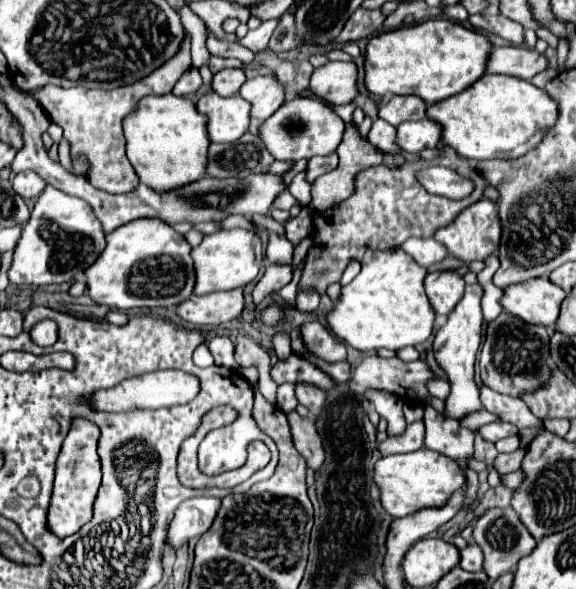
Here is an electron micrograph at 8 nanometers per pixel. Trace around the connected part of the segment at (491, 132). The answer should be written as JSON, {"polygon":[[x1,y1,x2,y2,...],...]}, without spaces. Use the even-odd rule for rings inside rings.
{"polygon":[[483,74,473,86,469,86,461,94,455,94,453,98,427,106,427,116,429,120,441,126,441,142,457,150,461,158,467,158,467,160,517,158,529,152,537,142,541,142,545,132,555,124,557,104,543,90,539,90,527,80,521,80,515,76,501,76,501,74]]}

